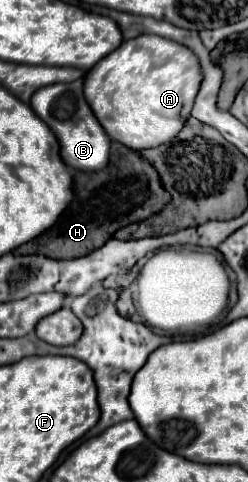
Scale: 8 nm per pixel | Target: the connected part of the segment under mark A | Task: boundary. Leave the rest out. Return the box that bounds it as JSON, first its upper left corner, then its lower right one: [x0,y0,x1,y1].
[83,35,199,149]

